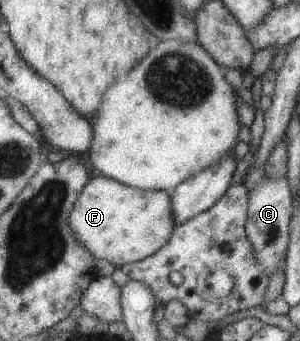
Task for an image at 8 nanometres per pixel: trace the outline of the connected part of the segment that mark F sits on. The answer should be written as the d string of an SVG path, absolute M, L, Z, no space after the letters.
M93 173L81 190L69 216L69 226L93 258L107 260L113 266L134 263L155 254L169 242L174 227L168 191L133 188L114 178Z

